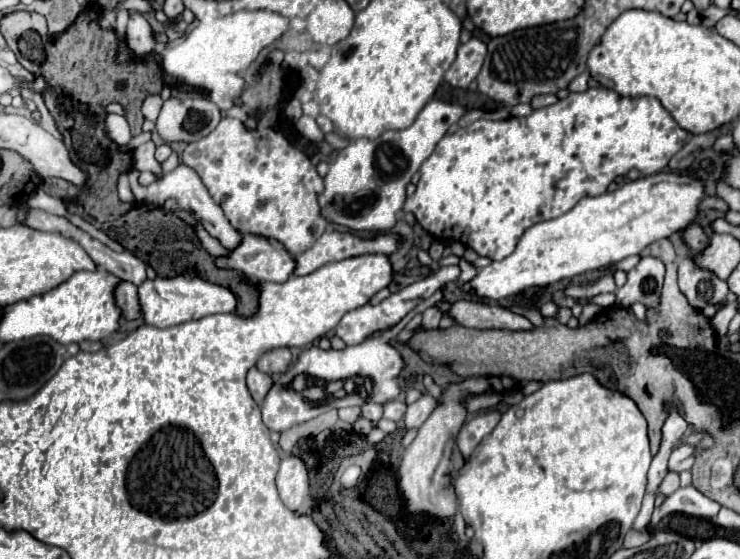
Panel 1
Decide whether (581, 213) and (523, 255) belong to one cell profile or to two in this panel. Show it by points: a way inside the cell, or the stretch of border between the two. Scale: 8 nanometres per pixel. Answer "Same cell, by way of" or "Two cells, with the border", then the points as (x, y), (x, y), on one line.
Same cell, by way of (549, 233)

